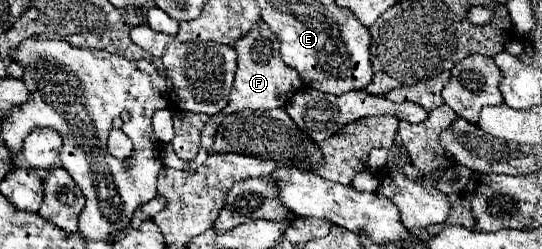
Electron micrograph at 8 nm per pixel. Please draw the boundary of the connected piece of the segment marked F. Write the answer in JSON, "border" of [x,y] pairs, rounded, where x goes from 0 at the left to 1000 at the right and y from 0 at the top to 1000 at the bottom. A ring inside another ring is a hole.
{"border":[[[478,88],[452,145],[445,145],[430,193],[437,201],[437,289],[434,289],[434,329],[430,329],[430,361],[415,458],[441,450],[452,434],[493,442],[493,434],[526,426],[533,386],[559,353],[559,321],[552,313],[552,289],[544,273],[533,273],[518,241],[515,161],[507,153],[507,137],[500,145],[482,137],[478,153]]]}

